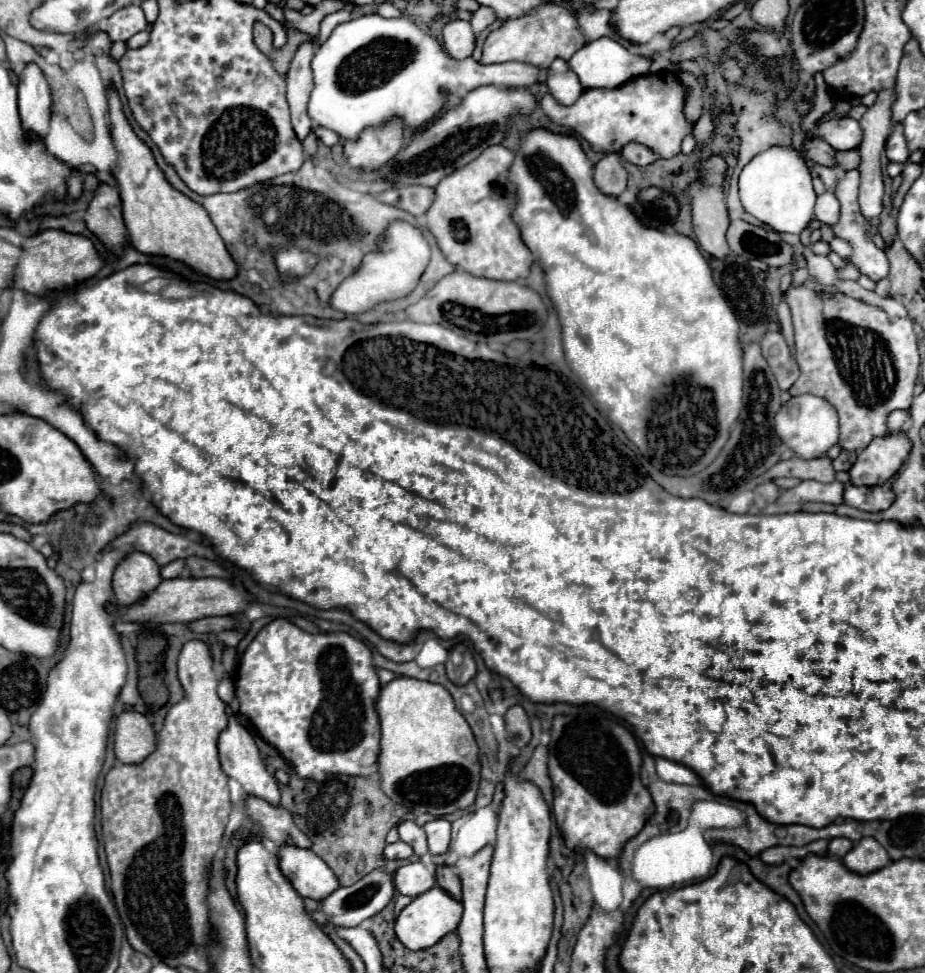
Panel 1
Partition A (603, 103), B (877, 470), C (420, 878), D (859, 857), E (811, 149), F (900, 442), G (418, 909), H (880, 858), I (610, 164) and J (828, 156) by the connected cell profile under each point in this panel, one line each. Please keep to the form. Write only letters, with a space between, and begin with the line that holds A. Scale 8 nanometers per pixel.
A
B F
C
D H
E J
G
I

